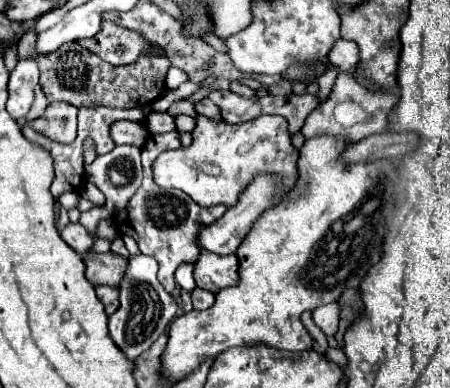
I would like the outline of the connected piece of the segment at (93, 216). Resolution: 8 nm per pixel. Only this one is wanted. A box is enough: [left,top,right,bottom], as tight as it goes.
[80,207,107,234]

